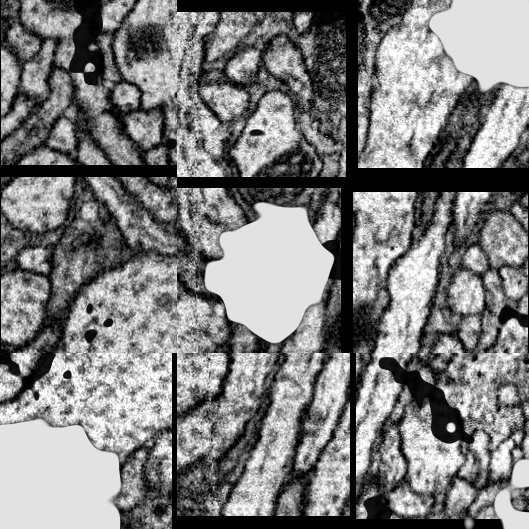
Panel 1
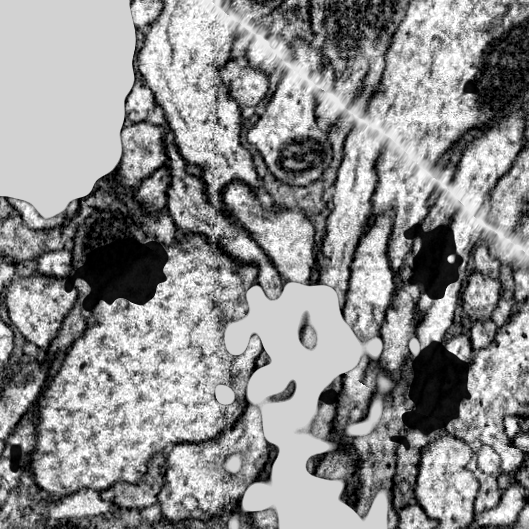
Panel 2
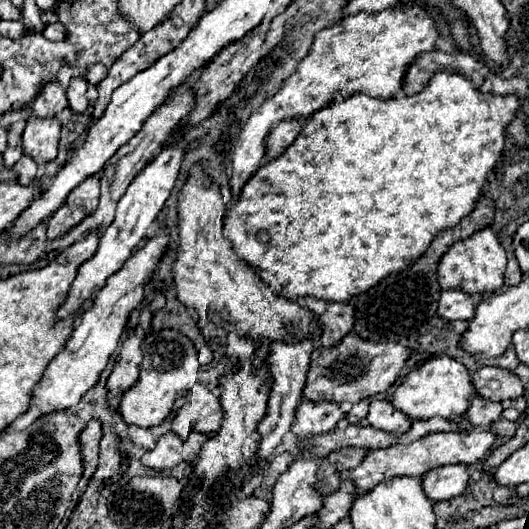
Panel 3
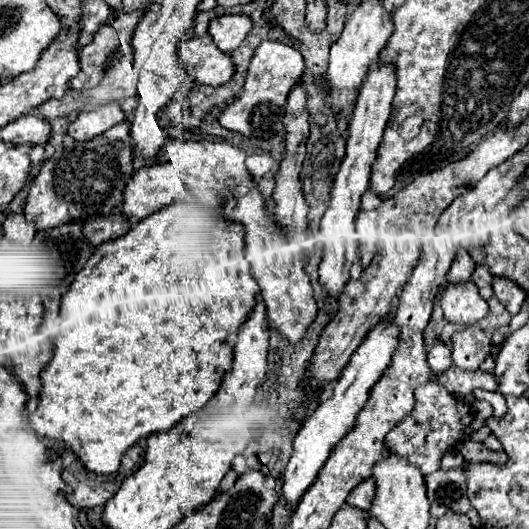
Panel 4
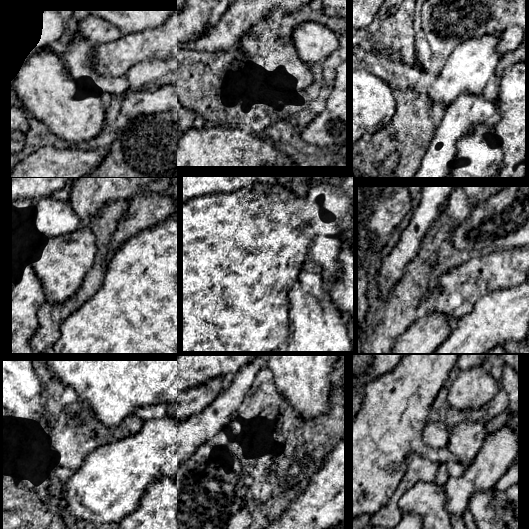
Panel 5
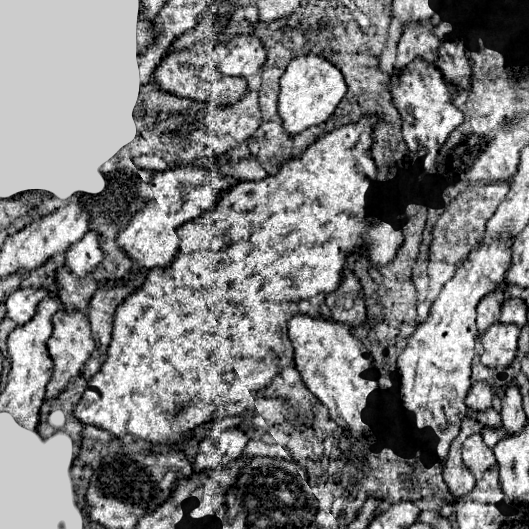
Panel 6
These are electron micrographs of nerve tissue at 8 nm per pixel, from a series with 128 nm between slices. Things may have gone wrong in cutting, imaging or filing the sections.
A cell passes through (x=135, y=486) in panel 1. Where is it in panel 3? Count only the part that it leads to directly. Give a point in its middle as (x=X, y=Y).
(x=463, y=63)

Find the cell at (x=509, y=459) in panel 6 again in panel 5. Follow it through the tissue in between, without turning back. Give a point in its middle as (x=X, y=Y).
(x=498, y=455)

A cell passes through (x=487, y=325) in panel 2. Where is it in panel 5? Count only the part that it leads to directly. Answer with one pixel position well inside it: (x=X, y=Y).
(x=466, y=440)

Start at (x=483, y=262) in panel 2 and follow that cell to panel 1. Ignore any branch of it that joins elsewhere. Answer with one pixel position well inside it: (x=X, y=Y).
(x=473, y=256)

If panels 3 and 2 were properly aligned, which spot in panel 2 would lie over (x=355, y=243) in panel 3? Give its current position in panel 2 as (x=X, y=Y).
(x=165, y=301)

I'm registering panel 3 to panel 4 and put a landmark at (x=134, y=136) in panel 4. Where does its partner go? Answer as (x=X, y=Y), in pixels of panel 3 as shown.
(x=298, y=384)

